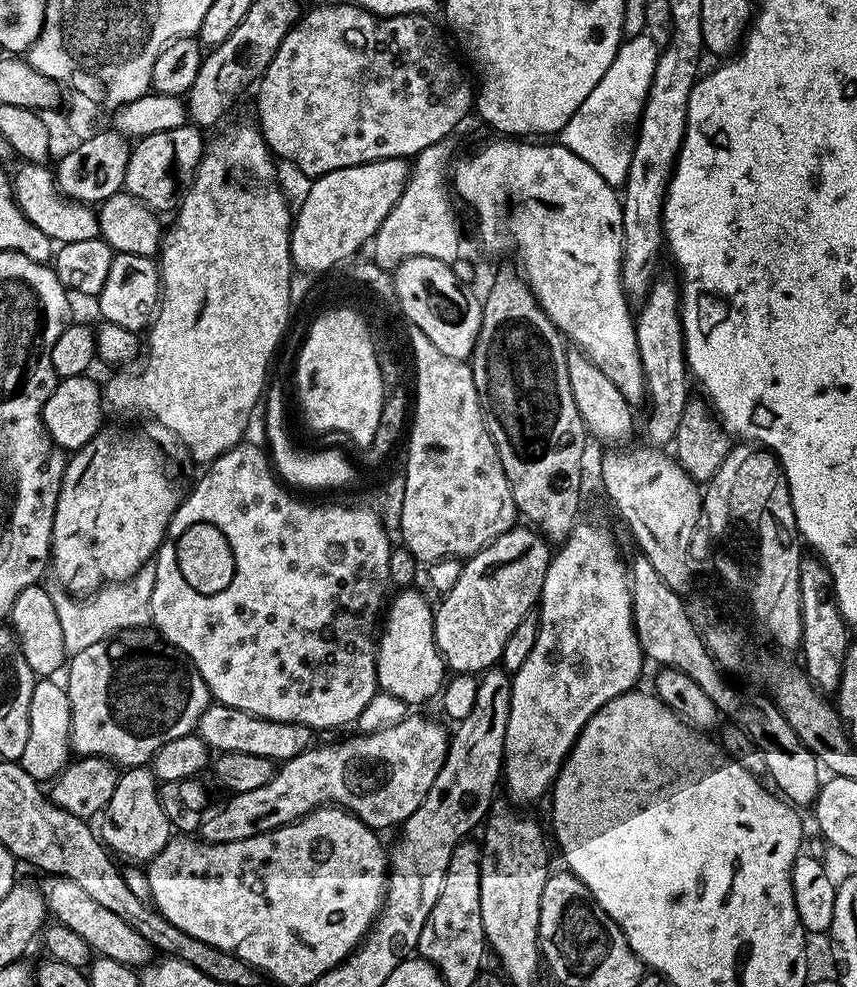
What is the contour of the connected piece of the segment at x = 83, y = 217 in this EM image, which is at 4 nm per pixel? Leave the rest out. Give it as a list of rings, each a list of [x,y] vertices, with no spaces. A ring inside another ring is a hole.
[[[24,162],[11,177],[12,194],[16,204],[24,212],[24,217],[31,224],[38,226],[42,234],[49,236],[57,245],[70,242],[86,242],[86,238],[100,235],[100,218],[97,209],[91,204],[79,204],[63,196],[56,186],[56,178],[51,167],[44,162]]]

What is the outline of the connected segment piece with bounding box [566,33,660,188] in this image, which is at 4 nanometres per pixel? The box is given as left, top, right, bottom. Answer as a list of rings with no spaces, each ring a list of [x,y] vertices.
[[[647,33],[622,40],[618,54],[602,76],[602,81],[590,90],[589,97],[582,102],[568,123],[566,137],[570,140],[568,142],[571,152],[590,162],[594,170],[612,187],[623,187],[628,179],[631,149],[627,145],[619,146],[618,134],[621,128],[630,123],[633,125],[643,112],[654,70],[657,69],[659,53],[660,47]]]

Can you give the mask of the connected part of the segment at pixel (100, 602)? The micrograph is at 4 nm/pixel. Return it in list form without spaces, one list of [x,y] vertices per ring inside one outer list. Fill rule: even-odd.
[[[149,562],[138,574],[122,583],[108,584],[90,597],[76,599],[64,589],[54,586],[49,589],[51,601],[58,613],[62,627],[63,645],[68,655],[73,656],[126,629],[147,627],[151,623],[154,580],[157,577],[155,563]]]

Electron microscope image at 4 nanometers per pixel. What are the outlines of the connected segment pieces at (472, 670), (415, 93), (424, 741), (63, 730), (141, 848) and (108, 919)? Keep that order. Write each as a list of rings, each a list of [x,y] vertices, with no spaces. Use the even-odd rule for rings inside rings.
[[[517,526],[463,561],[458,582],[441,599],[444,601],[440,605],[437,603],[434,608],[436,645],[445,665],[453,673],[479,674],[500,664],[500,655],[506,646],[506,638],[510,638],[518,622],[522,622],[522,618],[526,618],[526,614],[537,607],[548,563],[553,558],[553,553],[550,550],[548,552],[548,548],[549,541],[545,540],[535,527]]]
[[[344,2],[344,4],[324,4],[321,8],[316,8],[313,12],[305,11],[301,15],[300,19],[292,25],[292,29],[286,34],[286,38],[282,42],[282,46],[278,46],[276,51],[276,57],[270,61],[268,64],[268,69],[264,72],[263,76],[260,77],[258,81],[258,87],[255,89],[256,92],[256,116],[255,119],[258,121],[258,127],[262,135],[264,135],[264,142],[268,146],[269,152],[272,153],[273,157],[279,158],[280,156],[284,160],[289,160],[294,167],[300,172],[305,172],[308,178],[315,178],[326,174],[330,170],[338,170],[339,168],[345,168],[346,166],[358,166],[359,164],[365,164],[366,162],[374,162],[375,160],[385,160],[386,158],[398,158],[399,160],[405,158],[413,158],[418,155],[418,153],[424,149],[426,146],[431,146],[434,142],[438,142],[440,138],[445,138],[451,131],[455,130],[458,122],[462,121],[462,118],[470,112],[470,109],[474,104],[474,88],[468,85],[468,80],[464,77],[464,72],[460,69],[460,64],[458,61],[452,57],[452,52],[448,49],[448,44],[444,41],[445,33],[442,31],[440,33],[440,28],[438,25],[432,21],[433,17],[431,15],[427,16],[415,16],[414,14],[406,14],[405,16],[376,16],[373,12],[368,12],[364,8],[359,8],[354,6],[350,2]]]
[[[408,716],[397,724],[388,724],[365,736],[352,736],[341,744],[328,744],[325,748],[309,746],[294,758],[283,761],[273,771],[266,786],[229,795],[228,801],[213,816],[205,815],[198,831],[199,839],[210,844],[229,844],[254,838],[263,832],[294,824],[309,816],[314,809],[325,806],[339,806],[357,816],[366,826],[377,830],[395,829],[403,825],[410,814],[422,806],[422,798],[430,794],[430,786],[434,786],[434,778],[438,778],[438,770],[442,770],[444,765],[449,739],[449,733],[444,733],[438,721],[427,720],[424,716]]]
[[[52,678],[37,679],[34,690],[30,694],[30,730],[26,734],[26,750],[22,750],[19,763],[38,782],[51,782],[60,775],[63,768],[70,763],[70,749],[72,739],[70,738],[70,702],[68,701],[68,690],[63,683],[55,684]]]
[[[141,766],[120,772],[114,794],[110,794],[110,802],[99,821],[100,828],[98,824],[98,835],[109,852],[117,857],[125,856],[128,862],[150,862],[173,839],[171,822],[163,814],[156,814],[161,811],[157,791],[158,781],[151,767]],[[152,812],[156,816],[152,816]]]
[[[45,875],[43,879],[44,881],[39,881],[38,887],[44,896],[44,907],[50,913],[51,919],[57,924],[74,930],[78,938],[82,938],[92,947],[96,956],[114,958],[114,962],[122,962],[127,968],[133,970],[143,969],[153,959],[152,943],[142,938],[142,934],[134,930],[134,926],[118,918],[118,914],[94,902],[94,898],[90,898],[90,894],[86,894],[86,890],[78,886],[78,882],[70,882],[70,878],[65,876]]]

